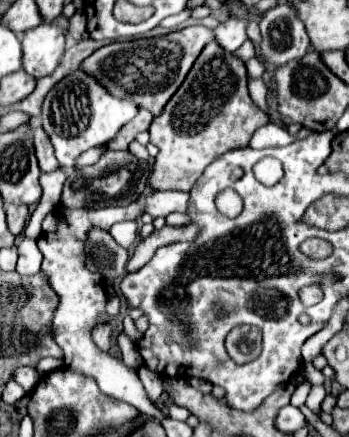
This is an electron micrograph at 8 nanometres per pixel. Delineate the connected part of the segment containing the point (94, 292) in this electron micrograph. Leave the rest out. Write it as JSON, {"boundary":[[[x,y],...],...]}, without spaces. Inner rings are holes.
{"boundary":[[[150,192],[148,196],[120,208],[98,208],[98,210],[64,210],[58,208],[60,224],[58,230],[52,234],[44,234],[38,238],[38,248],[44,256],[42,262],[42,274],[46,276],[50,288],[58,294],[58,306],[54,310],[52,318],[52,336],[56,344],[64,352],[64,366],[72,368],[74,372],[86,374],[96,378],[100,390],[112,398],[124,400],[132,406],[136,406],[146,416],[156,416],[156,408],[146,396],[146,390],[142,382],[138,380],[138,374],[128,368],[122,360],[108,356],[106,352],[98,350],[90,338],[90,330],[96,326],[96,320],[102,318],[108,322],[106,316],[106,292],[100,292],[104,286],[104,280],[100,274],[92,274],[84,266],[84,234],[92,226],[100,226],[108,230],[112,224],[122,220],[136,220],[144,212],[156,216],[168,216],[172,212],[186,214],[188,210],[188,194],[186,192]]]}

